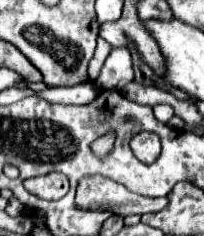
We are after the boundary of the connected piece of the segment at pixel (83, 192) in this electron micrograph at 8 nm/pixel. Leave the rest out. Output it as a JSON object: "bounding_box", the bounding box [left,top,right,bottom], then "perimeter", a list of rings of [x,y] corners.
{"bounding_box":[76,175,168,215],"perimeter":[[[86,175],[78,181],[76,189],[76,205],[82,209],[94,211],[110,211],[112,215],[142,215],[150,211],[160,211],[168,205],[166,197],[150,199],[140,197],[136,193],[128,193],[126,187],[104,175]]]}

